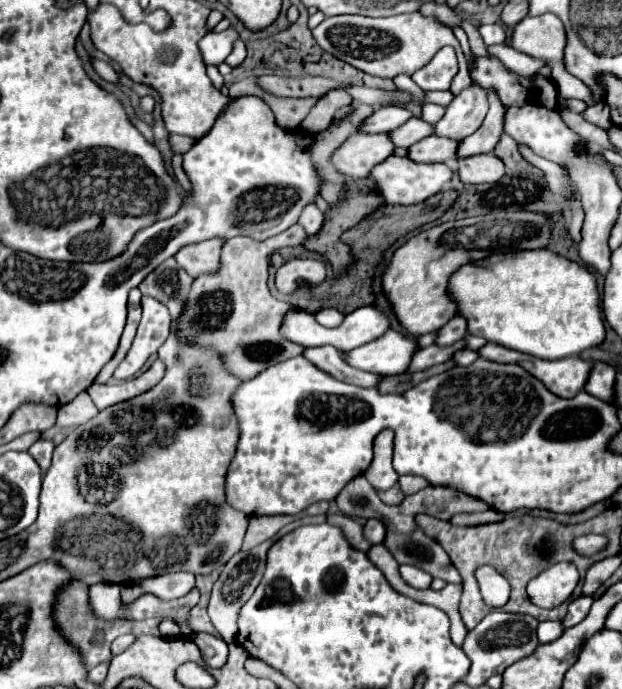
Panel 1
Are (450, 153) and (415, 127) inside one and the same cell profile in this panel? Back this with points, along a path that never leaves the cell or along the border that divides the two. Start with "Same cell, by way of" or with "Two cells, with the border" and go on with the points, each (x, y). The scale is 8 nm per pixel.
Two cells, with the border (409, 148), (410, 146), (416, 144), (416, 142), (420, 142), (420, 140), (423, 140), (424, 138), (427, 138), (428, 136), (435, 134)

